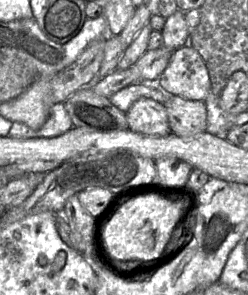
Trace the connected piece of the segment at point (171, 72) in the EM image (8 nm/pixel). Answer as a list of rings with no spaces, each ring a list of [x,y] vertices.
[[[190,44],[173,52],[157,85],[169,94],[188,100],[205,101],[211,92],[207,66]]]

